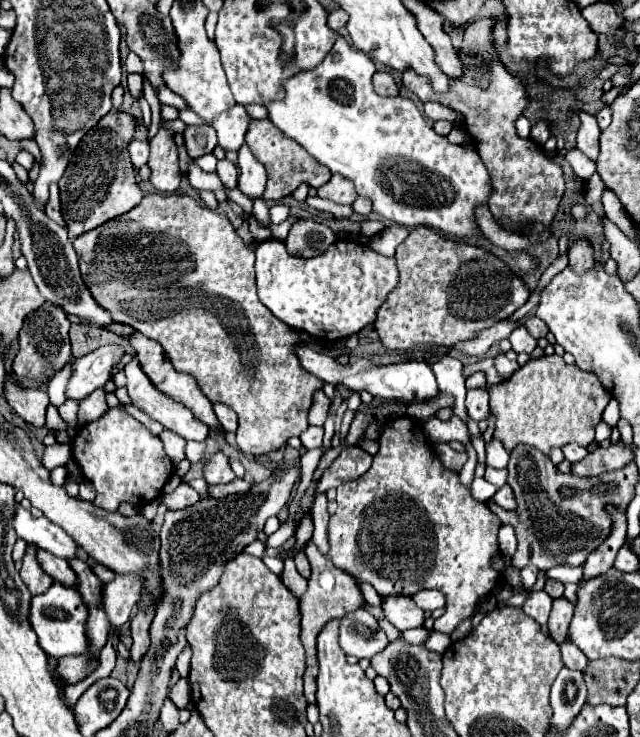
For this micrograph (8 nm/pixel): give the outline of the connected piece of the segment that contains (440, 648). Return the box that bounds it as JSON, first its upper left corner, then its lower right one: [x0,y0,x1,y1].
[424,631,452,653]

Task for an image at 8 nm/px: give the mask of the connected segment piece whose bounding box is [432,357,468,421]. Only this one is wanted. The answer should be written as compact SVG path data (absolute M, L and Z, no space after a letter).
M446 357L438 363L432 365L432 371L434 371L434 377L438 381L438 387L440 391L448 391L456 397L456 405L454 405L454 413L466 421L468 413L466 413L466 407L464 407L464 397L466 397L466 387L464 387L464 377L462 377L462 363L458 359L452 359L452 357Z

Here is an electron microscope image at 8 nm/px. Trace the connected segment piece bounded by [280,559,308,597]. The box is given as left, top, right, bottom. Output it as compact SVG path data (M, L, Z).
M288 559L288 561L284 563L284 571L282 571L280 577L282 577L284 585L294 593L294 597L302 597L302 595L304 595L308 581L296 571L296 565L294 565L292 559Z

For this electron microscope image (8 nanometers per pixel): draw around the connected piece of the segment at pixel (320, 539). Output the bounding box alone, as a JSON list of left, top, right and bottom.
[312,493,328,553]

